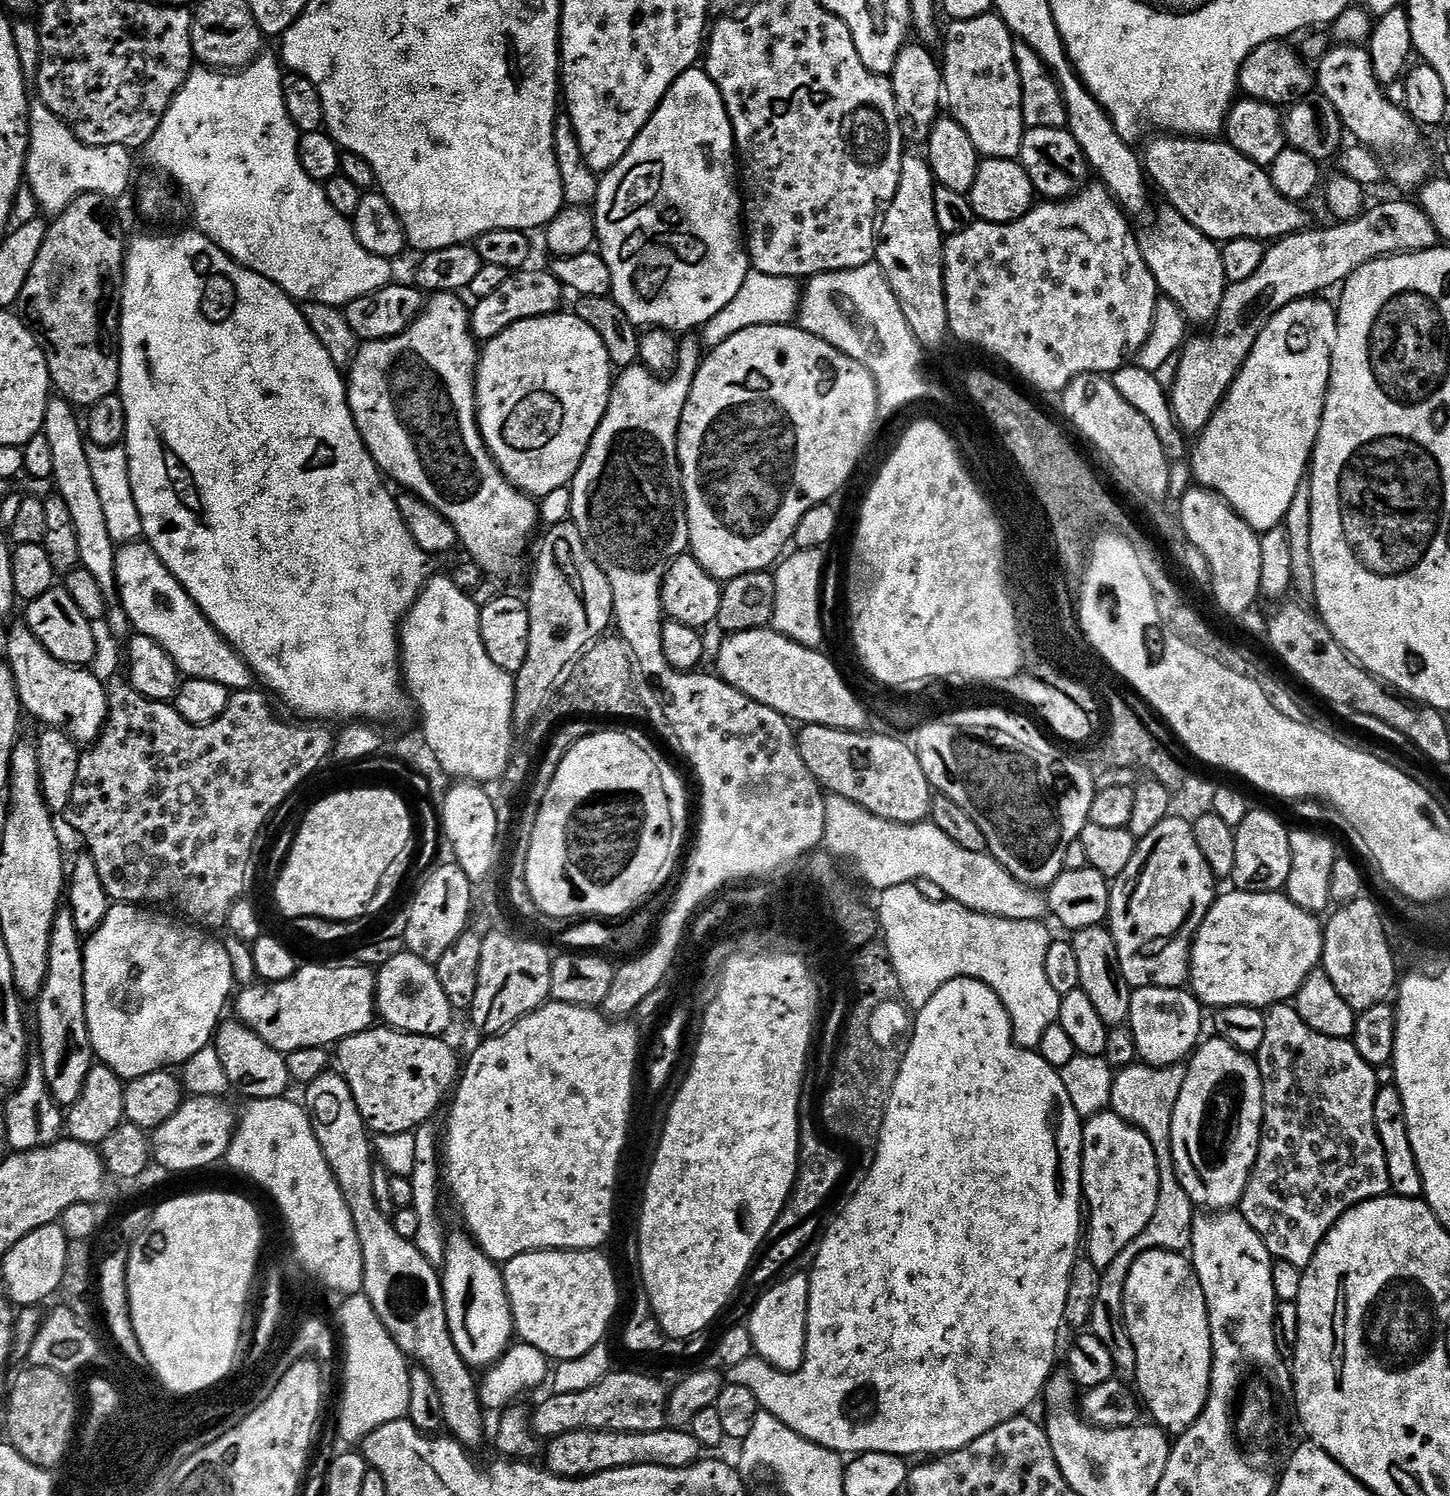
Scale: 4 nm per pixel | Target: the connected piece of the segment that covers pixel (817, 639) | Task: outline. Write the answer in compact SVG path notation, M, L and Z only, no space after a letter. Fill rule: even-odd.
M809 548L793 553L785 555L774 568L776 597L771 627L802 646L820 650L825 647L824 624L820 621L820 579L824 576L826 552L823 548Z

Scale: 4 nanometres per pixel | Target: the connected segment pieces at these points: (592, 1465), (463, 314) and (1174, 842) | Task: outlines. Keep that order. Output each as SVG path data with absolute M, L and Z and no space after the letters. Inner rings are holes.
M667 1426L653 1432L571 1432L570 1434L555 1436L554 1439L547 1441L546 1448L548 1448L547 1471L553 1472L555 1476L566 1476L569 1478L593 1476L596 1472L609 1472L615 1468L629 1468L635 1464L685 1468L695 1464L702 1456L698 1438L694 1438L691 1431L682 1428L669 1428ZM624 1444L628 1444L628 1456L624 1456Z
M454 292L429 295L420 316L402 334L361 343L350 365L352 373L346 376L348 405L360 437L381 473L389 481L397 480L405 493L434 506L454 526L460 548L468 551L469 558L482 571L508 576L519 566L536 528L537 501L505 478L480 433L476 420L476 366L480 352L472 335L469 305L460 299Z
M1170 814L1150 834L1139 837L1134 858L1130 858L1126 870L1111 881L1108 894L1107 927L1112 933L1118 962L1128 987L1168 987L1184 988L1189 983L1192 971L1192 939L1202 926L1206 914L1218 895L1217 876L1206 866L1198 842L1194 842L1194 830L1191 823L1177 814Z

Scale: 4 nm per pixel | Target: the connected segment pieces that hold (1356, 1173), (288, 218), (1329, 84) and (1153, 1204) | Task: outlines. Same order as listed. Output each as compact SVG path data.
M1291 1003L1273 1004L1266 1012L1266 1038L1262 1038L1262 1046L1258 1053L1260 1065L1260 1077L1264 1083L1264 1121L1260 1132L1260 1149L1254 1170L1250 1174L1250 1182L1246 1186L1244 1196L1240 1200L1238 1210L1250 1222L1254 1231L1264 1239L1266 1250L1277 1261L1289 1264L1292 1268L1303 1270L1314 1258L1318 1246L1326 1238L1326 1234L1354 1206L1358 1206L1367 1200L1373 1200L1379 1196L1387 1196L1390 1192L1390 1178L1386 1170L1386 1154L1382 1150L1382 1142L1378 1138L1378 1130L1374 1126L1374 1098L1376 1091L1382 1086L1381 1081L1376 1081L1377 1069L1372 1068L1358 1054L1358 1050L1351 1040L1339 1040L1338 1038L1326 1038L1318 1034L1318 1030L1310 1030L1302 1018L1298 1018L1298 1010Z
M261 54L254 63L239 70L213 70L203 66L193 67L192 71L188 73L186 82L180 87L179 94L174 97L172 105L166 110L158 130L148 139L146 145L148 160L154 167L169 172L184 187L184 192L192 199L192 208L196 211L195 227L205 236L209 236L237 264L262 274L262 278L277 284L287 296L292 297L297 302L325 304L343 309L350 302L354 302L366 294L374 294L393 283L394 276L392 276L391 264L393 261L383 256L376 256L370 250L366 250L366 247L362 246L361 242L358 242L358 238L355 237L353 221L339 213L331 205L330 199L321 184L317 180L312 180L310 174L306 174L306 170L302 170L300 165L300 138L302 133L296 128L296 124L287 112L286 82L284 82L283 74L280 73L282 64L275 55L272 55L273 57L268 55Z
M1345 43L1329 47L1318 61L1318 67L1314 72L1314 80L1318 85L1319 95L1334 102L1334 110L1338 110L1347 135L1355 143L1362 144L1377 154L1392 152L1392 164L1390 160L1386 168L1389 181L1392 179L1400 188L1423 188L1433 175L1434 164L1433 161L1432 164L1428 161L1427 154L1419 148L1421 129L1397 101L1396 105L1384 93L1387 91L1374 74L1374 66L1367 47Z
M1105 1110L1083 1121L1084 1153L1082 1154L1082 1200L1086 1205L1086 1252L1096 1270L1103 1270L1150 1226L1154 1209L1158 1207L1158 1158L1150 1138L1118 1114Z

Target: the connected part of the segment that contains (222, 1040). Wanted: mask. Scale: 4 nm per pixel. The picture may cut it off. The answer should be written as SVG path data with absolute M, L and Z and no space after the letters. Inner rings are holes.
M225 1019L220 1027L216 1029L214 1037L214 1049L216 1056L220 1059L219 1071L223 1072L224 1079L229 1085L232 1084L241 1092L248 1096L249 1101L253 1100L279 1100L285 1095L284 1092L290 1085L288 1074L288 1061L285 1053L274 1050L254 1030L248 1027L247 1023L236 1020Z

